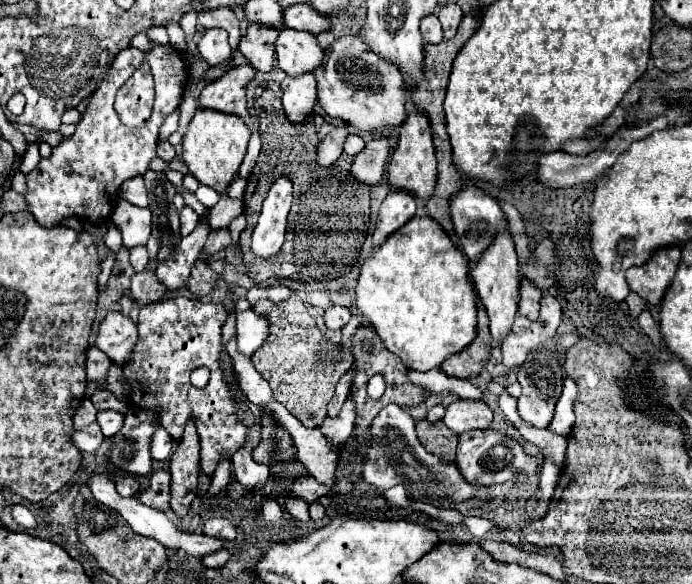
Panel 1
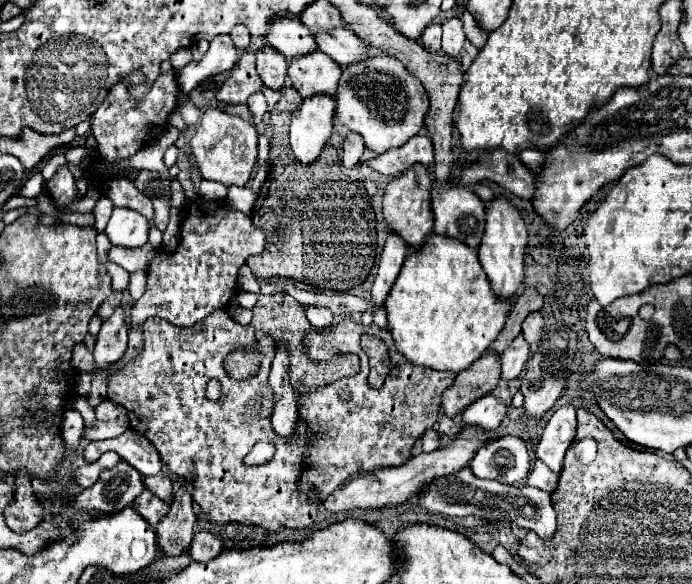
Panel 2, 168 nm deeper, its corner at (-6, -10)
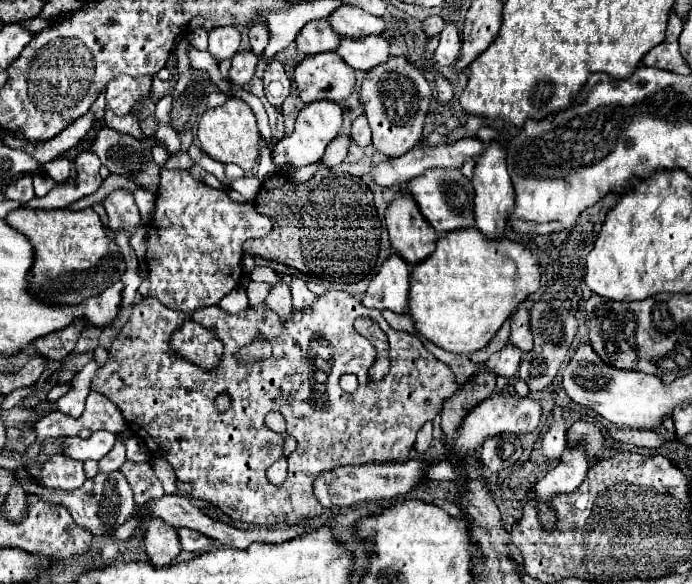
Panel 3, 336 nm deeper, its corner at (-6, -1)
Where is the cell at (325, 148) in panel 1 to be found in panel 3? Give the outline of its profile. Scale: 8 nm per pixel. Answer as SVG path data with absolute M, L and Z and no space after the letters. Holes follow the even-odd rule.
M360 115L354 123L352 123L352 131L350 131L350 137L356 145L360 147L368 147L370 145L370 127L368 127L368 121L364 115Z

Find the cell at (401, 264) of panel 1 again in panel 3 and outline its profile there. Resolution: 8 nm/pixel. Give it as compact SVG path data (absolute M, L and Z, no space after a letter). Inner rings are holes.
M476 227L454 229L436 241L436 251L430 257L412 267L408 315L412 317L416 331L436 347L456 355L470 355L486 347L518 305L540 287L538 265L538 257L510 237L490 241Z

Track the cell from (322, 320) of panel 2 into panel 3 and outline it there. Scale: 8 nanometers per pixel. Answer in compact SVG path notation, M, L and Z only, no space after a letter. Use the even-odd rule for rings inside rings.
M294 279L292 285L290 285L290 289L292 289L292 303L294 303L294 307L300 309L300 311L306 309L306 307L312 307L314 301L318 299L318 297L306 287L306 283L304 283L302 279Z

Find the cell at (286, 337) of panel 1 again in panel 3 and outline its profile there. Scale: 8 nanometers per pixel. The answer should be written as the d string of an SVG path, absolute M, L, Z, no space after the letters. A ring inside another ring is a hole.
M250 281L248 287L246 287L246 293L248 293L248 301L250 305L262 305L270 293L270 285L268 283L256 283L256 281Z

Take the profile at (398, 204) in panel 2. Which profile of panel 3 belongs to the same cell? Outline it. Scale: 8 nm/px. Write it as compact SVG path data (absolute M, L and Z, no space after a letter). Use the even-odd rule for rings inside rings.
M398 191L384 217L390 243L394 251L404 257L404 261L414 265L432 253L438 235L434 227L424 219L418 203L410 193Z

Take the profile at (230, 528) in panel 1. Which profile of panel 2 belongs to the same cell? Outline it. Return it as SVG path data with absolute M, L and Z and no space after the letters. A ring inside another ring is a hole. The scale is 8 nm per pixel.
M198 532L190 544L190 556L196 562L208 562L222 552L222 542L210 532Z

